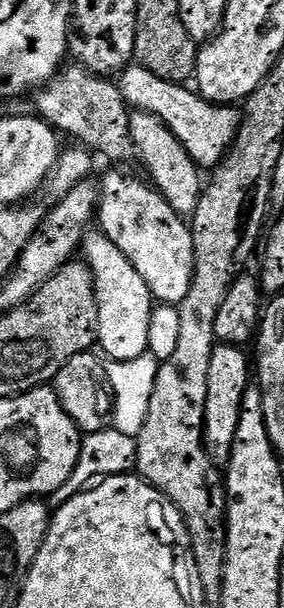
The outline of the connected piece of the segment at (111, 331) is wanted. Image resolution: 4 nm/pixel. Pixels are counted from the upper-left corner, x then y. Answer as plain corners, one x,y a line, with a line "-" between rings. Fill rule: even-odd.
90,229
79,250
82,255
85,253
83,261
93,274
93,291
97,297
97,342
115,361
131,361
145,356
150,349
148,329
155,299
143,276
135,272
131,260
127,260
127,256
123,256
123,252
119,252
119,248
115,248
100,229

